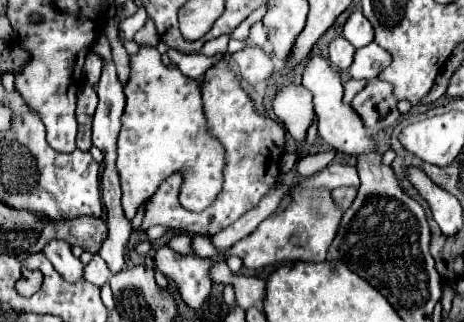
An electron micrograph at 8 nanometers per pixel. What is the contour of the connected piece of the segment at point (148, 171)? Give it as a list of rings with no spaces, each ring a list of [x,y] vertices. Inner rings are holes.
[[[141,46],[137,56],[131,56],[131,78],[125,84],[125,112],[121,116],[121,132],[117,138],[117,174],[123,190],[123,210],[131,220],[145,200],[149,200],[159,184],[167,180],[173,172],[183,172],[183,188],[181,188],[181,204],[191,212],[205,210],[221,190],[223,184],[223,166],[225,166],[225,150],[223,146],[207,132],[207,120],[201,110],[201,90],[195,80],[181,74],[181,70],[169,70],[161,62],[161,54],[157,48]]]

